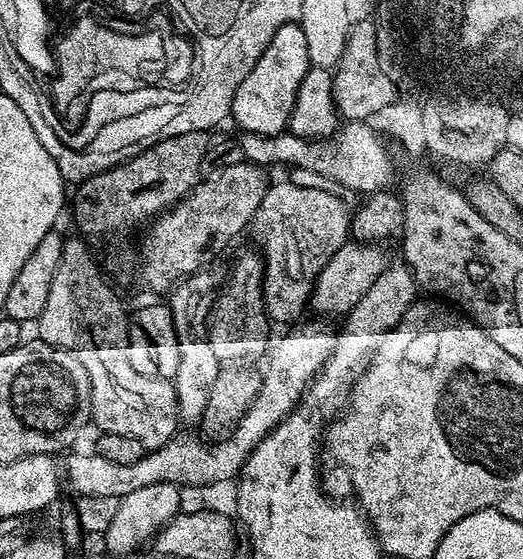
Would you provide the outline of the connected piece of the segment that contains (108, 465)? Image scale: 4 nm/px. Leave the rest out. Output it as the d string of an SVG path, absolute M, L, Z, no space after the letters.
M304 326L301 330L290 331L273 348L268 371L260 378L260 391L256 393L256 399L248 405L247 412L240 417L240 423L232 427L227 437L218 440L222 442L211 446L208 442L195 442L192 438L177 436L157 450L148 450L134 464L114 464L114 460L106 460L100 452L76 454L68 462L68 482L74 495L122 499L134 492L134 488L146 488L146 484L174 482L187 488L208 486L211 482L228 482L231 478L233 481L244 469L256 445L300 405L308 387L324 369L335 347L336 334L320 326Z

